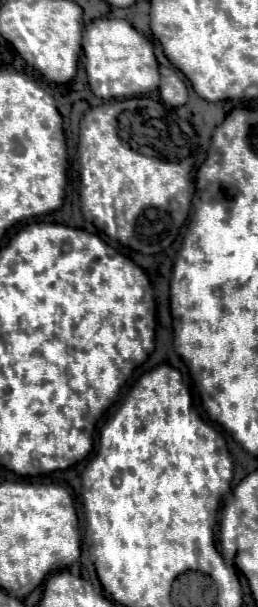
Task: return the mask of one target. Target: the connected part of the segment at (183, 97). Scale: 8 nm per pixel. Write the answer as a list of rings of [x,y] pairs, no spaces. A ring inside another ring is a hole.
[[[160,67],[160,97],[166,107],[180,107],[188,101],[188,89],[172,67]]]

